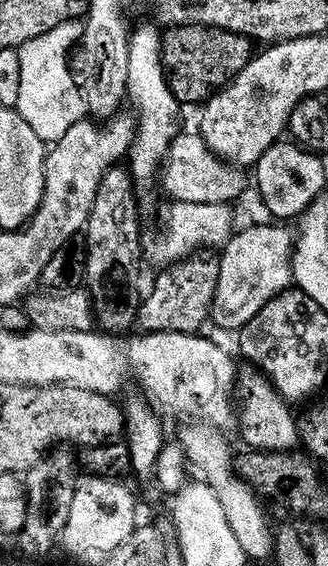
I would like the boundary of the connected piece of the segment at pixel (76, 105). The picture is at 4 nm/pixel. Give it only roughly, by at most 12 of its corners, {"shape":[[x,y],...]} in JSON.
{"shape":[[83,22],[18,48],[18,114],[47,143],[88,113],[68,60]]}

